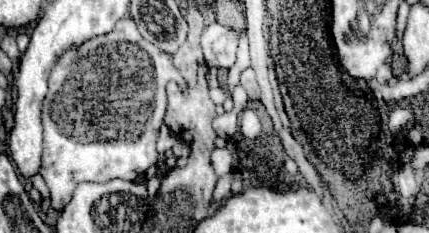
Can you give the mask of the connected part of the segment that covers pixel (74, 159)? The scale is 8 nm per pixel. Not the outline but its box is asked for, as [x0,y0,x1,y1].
[41,18,181,212]

